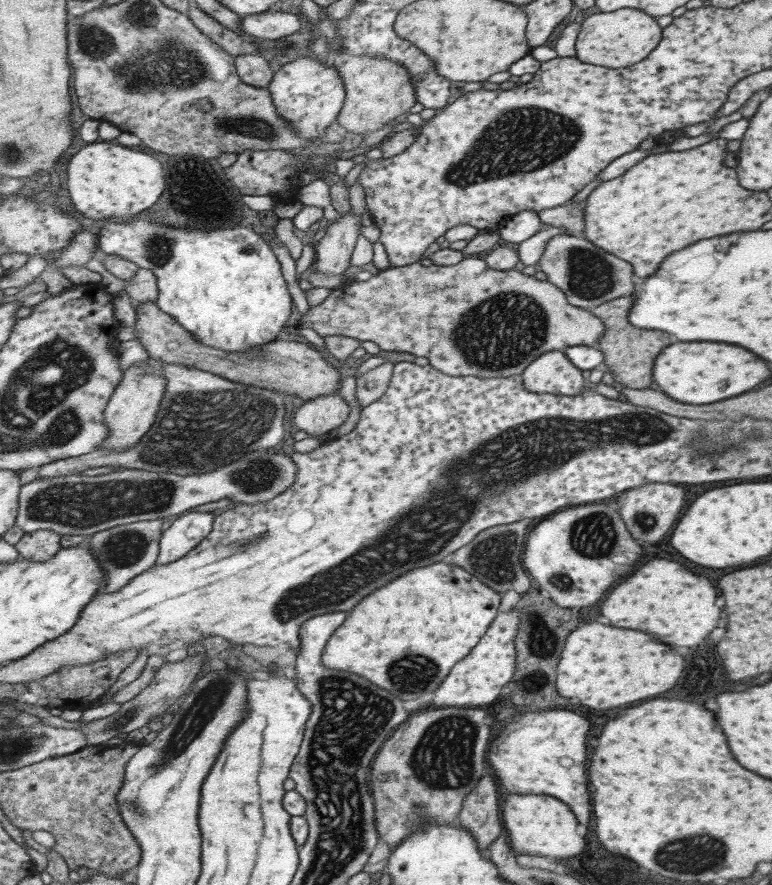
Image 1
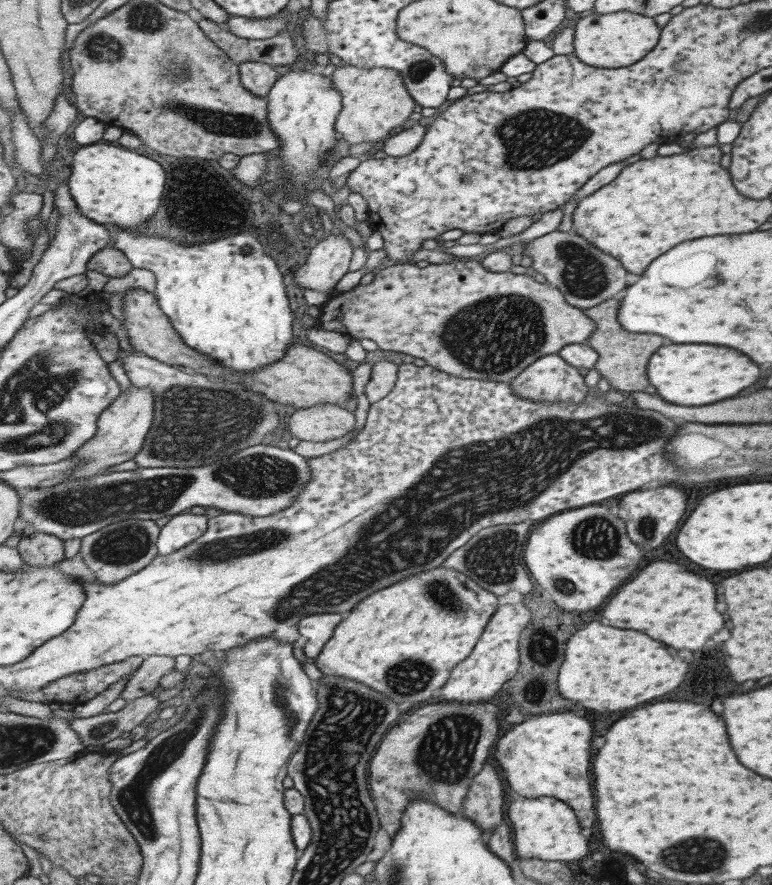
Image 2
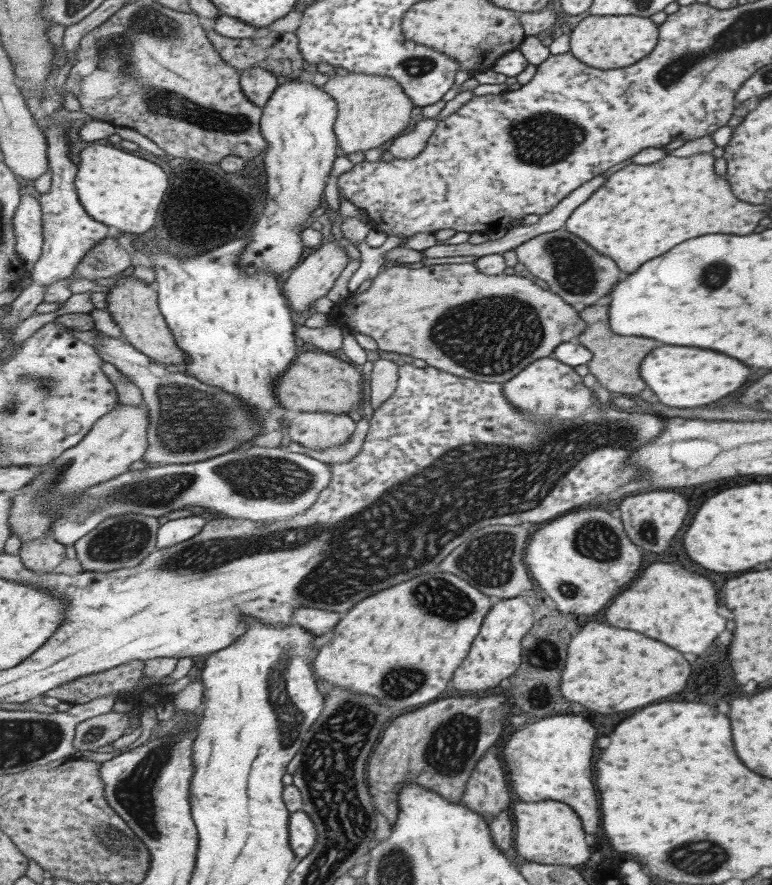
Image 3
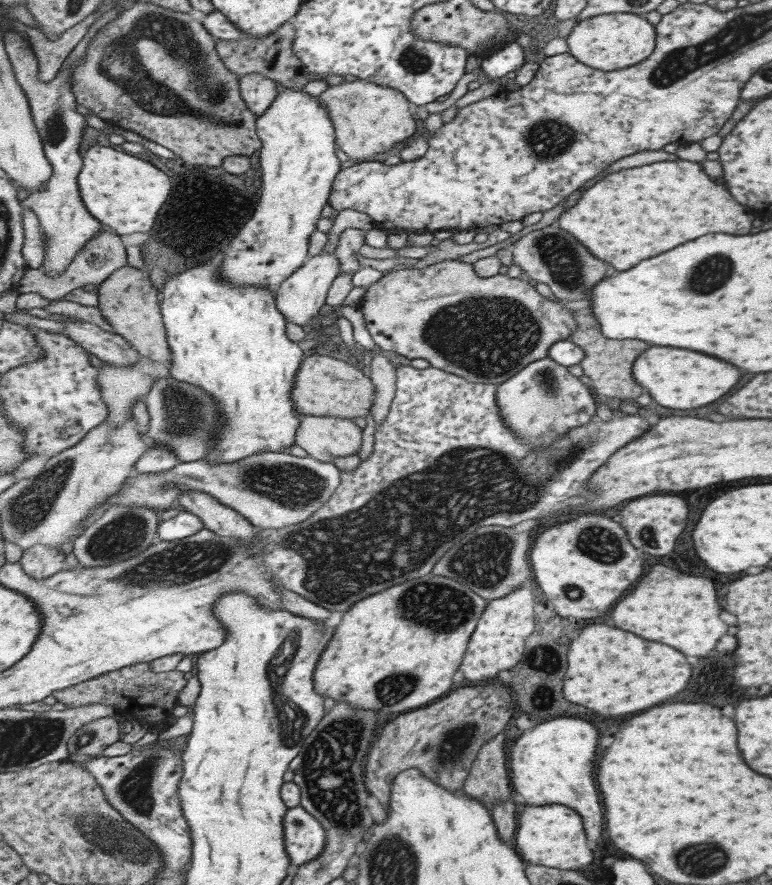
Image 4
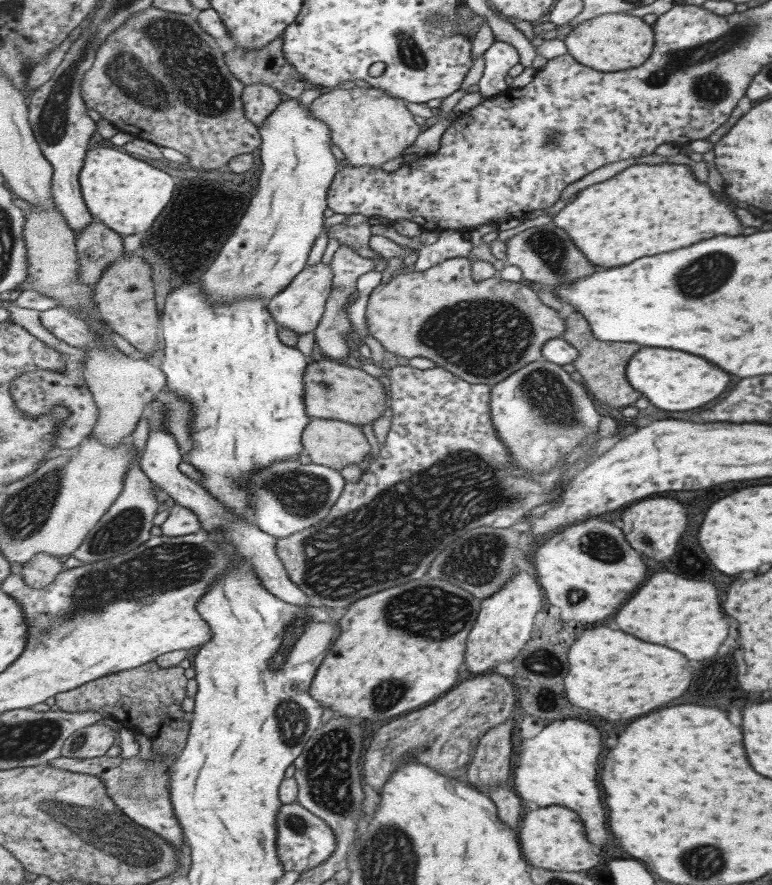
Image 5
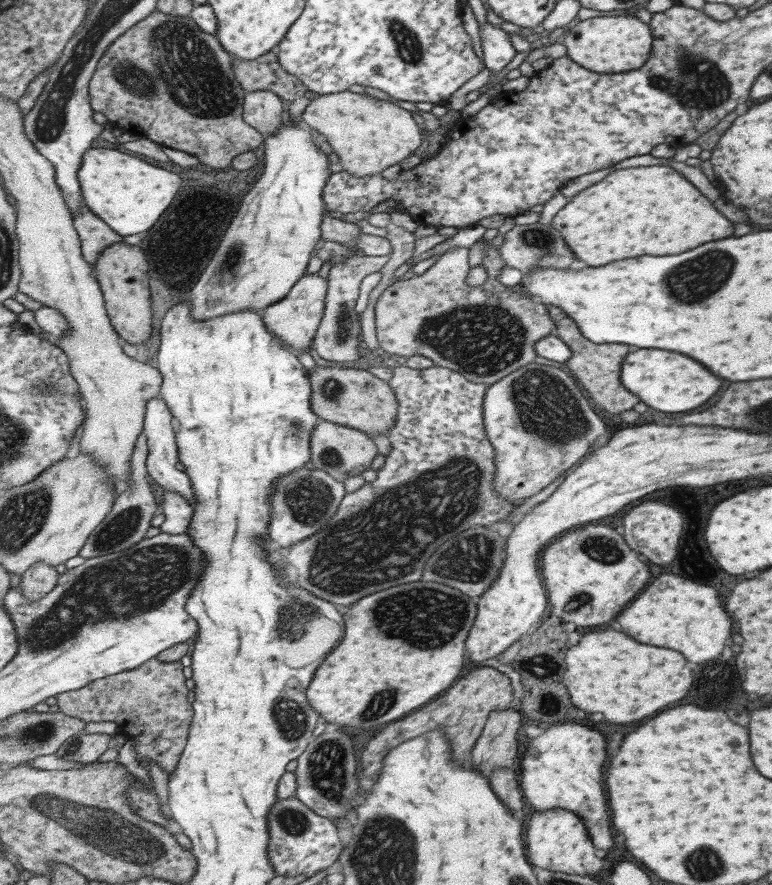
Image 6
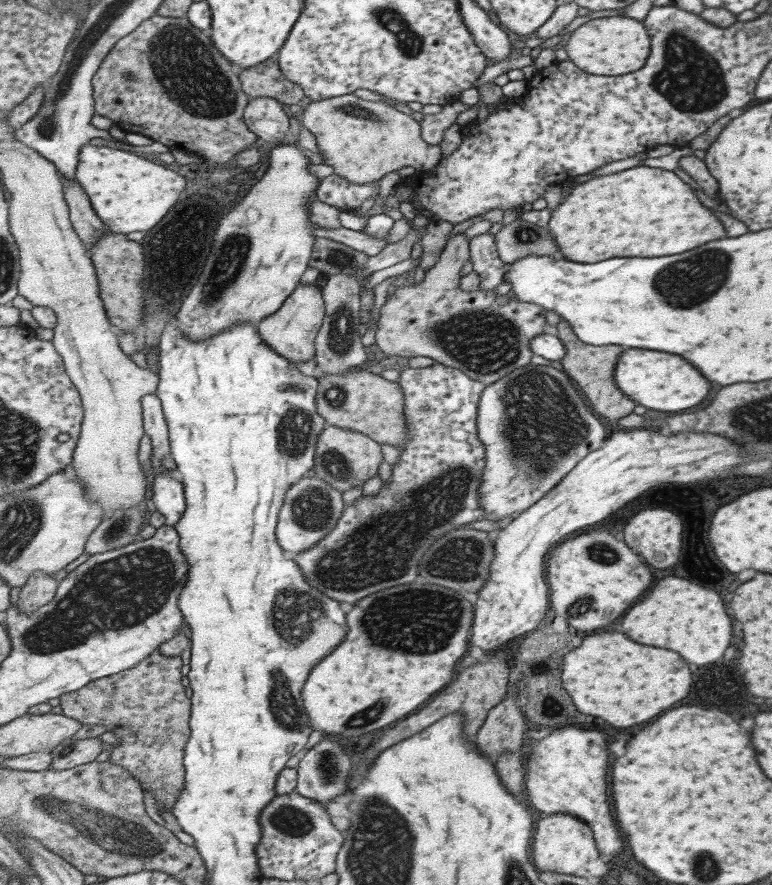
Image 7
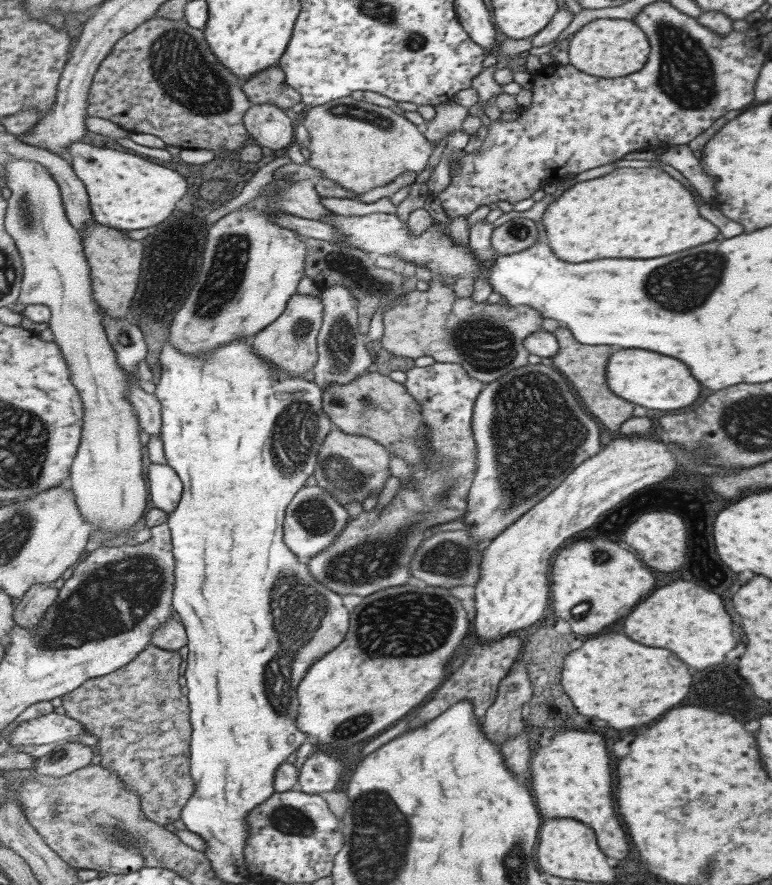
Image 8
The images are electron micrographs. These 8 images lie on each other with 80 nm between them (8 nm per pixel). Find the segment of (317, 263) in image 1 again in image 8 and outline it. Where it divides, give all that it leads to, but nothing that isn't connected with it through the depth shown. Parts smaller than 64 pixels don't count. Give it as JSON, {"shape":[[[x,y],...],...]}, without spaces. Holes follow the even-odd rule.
{"shape":[[[295,293],[287,305],[286,311],[273,324],[270,324],[253,339],[254,352],[264,360],[272,362],[279,370],[298,378],[305,372],[314,370],[319,360],[318,338],[324,323],[324,304],[321,297]]]}

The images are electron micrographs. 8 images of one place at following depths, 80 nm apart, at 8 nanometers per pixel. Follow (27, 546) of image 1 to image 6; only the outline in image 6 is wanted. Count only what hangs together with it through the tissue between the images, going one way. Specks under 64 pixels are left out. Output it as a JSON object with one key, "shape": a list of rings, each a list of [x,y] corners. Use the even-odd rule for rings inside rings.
{"shape":[[[38,562],[22,576],[20,588],[30,600],[41,600],[55,590],[61,573],[61,568]]]}

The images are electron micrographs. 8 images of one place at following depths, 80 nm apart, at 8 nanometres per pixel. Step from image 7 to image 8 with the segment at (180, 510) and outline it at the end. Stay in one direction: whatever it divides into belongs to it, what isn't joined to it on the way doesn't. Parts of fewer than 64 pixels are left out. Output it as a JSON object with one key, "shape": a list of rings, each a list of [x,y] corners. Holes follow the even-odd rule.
{"shape":[[[151,463],[148,466],[148,481],[154,506],[171,514],[180,503],[184,491],[184,482],[177,471],[168,463]]]}

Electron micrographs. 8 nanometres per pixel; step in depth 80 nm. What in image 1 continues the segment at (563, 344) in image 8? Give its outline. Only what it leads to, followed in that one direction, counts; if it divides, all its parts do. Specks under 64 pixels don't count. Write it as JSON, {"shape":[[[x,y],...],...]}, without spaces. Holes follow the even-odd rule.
{"shape":[[[630,295],[608,300],[595,308],[589,310],[599,317],[604,326],[602,335],[598,338],[597,346],[603,355],[603,363],[607,366],[607,371],[614,374],[615,386],[622,384],[627,388],[644,389],[651,384],[651,364],[653,358],[659,354],[659,350],[675,340],[667,336],[665,332],[655,332],[647,328],[635,328],[628,323],[628,310],[632,305]]]}

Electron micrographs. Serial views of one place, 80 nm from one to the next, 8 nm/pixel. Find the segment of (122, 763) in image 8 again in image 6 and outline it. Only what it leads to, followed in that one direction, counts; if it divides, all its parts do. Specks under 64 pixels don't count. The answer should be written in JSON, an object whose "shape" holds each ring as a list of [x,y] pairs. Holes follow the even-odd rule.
{"shape":[[[155,657],[142,667],[89,683],[78,691],[62,693],[56,697],[57,705],[63,713],[86,722],[114,722],[120,734],[124,734],[135,743],[136,759],[149,758],[166,771],[170,779],[182,759],[183,751],[186,751],[194,719],[194,705],[187,700],[189,688],[185,680],[183,664],[180,661],[167,662]]]}

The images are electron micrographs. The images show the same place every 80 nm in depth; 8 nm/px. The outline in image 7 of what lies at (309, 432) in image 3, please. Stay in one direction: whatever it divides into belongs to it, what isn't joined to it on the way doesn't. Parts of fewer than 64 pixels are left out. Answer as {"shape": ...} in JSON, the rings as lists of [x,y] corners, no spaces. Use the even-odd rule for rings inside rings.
{"shape":[[[330,425],[319,437],[316,465],[316,476],[321,476],[327,484],[333,484],[335,488],[345,491],[351,488],[363,488],[371,478],[379,474],[379,466],[385,461],[382,444],[373,440],[362,432],[355,432],[345,428]]]}

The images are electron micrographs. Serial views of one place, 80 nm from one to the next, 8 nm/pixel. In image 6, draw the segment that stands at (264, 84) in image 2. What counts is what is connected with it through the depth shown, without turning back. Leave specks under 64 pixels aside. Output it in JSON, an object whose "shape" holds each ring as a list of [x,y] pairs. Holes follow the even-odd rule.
{"shape":[[[269,90],[249,92],[244,102],[244,116],[247,123],[258,129],[265,140],[279,133],[286,109],[285,100]]]}

